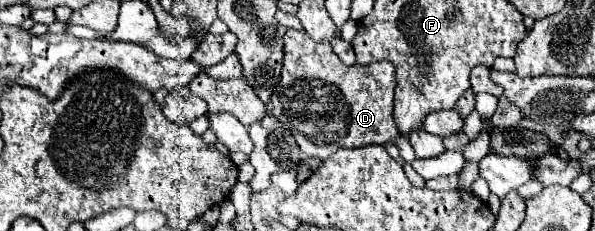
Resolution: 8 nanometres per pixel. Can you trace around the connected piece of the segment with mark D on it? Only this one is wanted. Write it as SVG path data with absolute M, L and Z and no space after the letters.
M288 29L284 35L282 75L270 97L270 113L292 131L304 155L328 159L342 147L356 149L372 143L382 145L398 137L392 119L394 87L394 65L388 61L348 67L338 61L330 43L316 43L304 29Z

